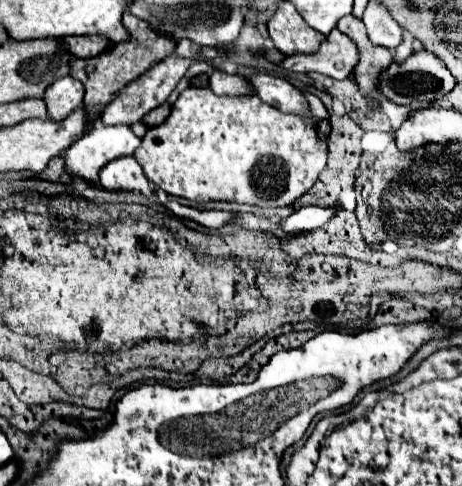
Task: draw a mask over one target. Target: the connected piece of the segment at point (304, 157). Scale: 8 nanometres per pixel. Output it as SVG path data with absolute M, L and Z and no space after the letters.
M208 87L184 89L172 105L168 119L148 129L142 137L142 145L134 151L134 159L142 165L144 175L168 195L184 197L196 203L228 201L256 207L292 205L300 195L310 191L326 167L326 155L326 141L318 139L314 125L262 103L256 95L220 97Z

